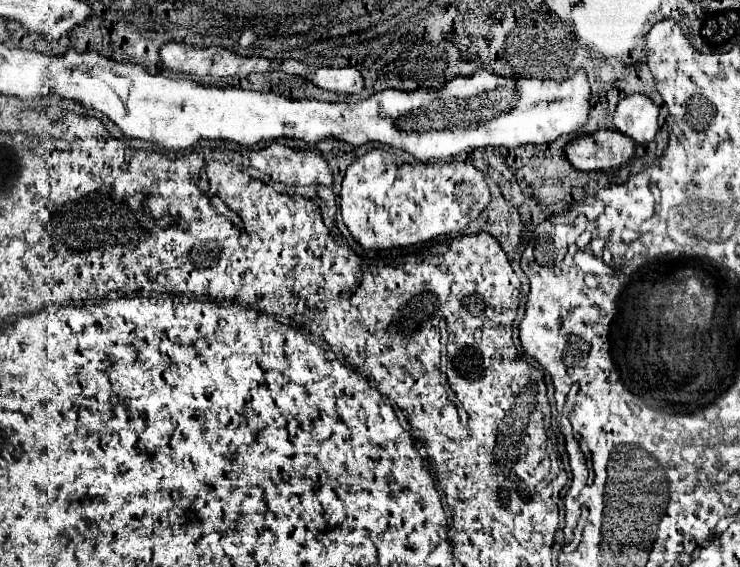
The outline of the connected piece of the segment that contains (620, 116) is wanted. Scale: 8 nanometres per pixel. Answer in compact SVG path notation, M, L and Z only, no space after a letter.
M643 94L623 98L613 114L617 132L629 136L635 144L649 144L659 130L659 108Z

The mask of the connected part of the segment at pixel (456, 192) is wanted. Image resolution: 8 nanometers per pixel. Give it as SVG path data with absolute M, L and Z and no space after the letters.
M375 148L347 168L339 208L351 236L363 248L387 250L463 232L487 208L490 198L483 174L467 162L385 164Z

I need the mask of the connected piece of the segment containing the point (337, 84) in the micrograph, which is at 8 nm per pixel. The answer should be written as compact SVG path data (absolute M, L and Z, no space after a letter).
M317 68L315 86L347 96L363 90L363 76L357 68Z

